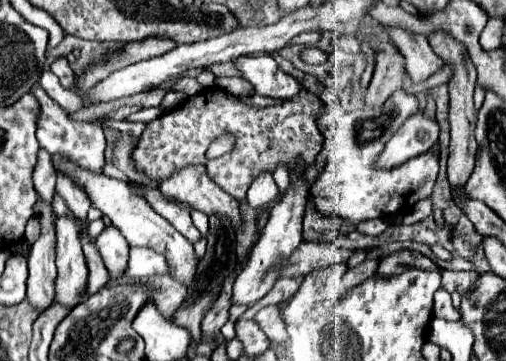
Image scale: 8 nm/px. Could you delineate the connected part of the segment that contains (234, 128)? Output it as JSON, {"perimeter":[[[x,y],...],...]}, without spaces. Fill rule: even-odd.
{"perimeter":[[[209,87],[193,97],[187,97],[181,105],[177,105],[177,109],[167,111],[159,119],[147,123],[131,159],[135,169],[157,185],[169,179],[181,167],[205,163],[207,175],[223,191],[235,199],[243,199],[251,181],[261,173],[275,173],[279,165],[287,167],[289,171],[299,165],[309,169],[315,163],[315,157],[323,145],[323,135],[317,127],[323,111],[323,101],[305,87],[291,99],[261,109],[243,103],[239,97],[221,91],[219,87]],[[225,133],[235,137],[235,147],[231,153],[217,159],[205,159],[209,145]]]}

